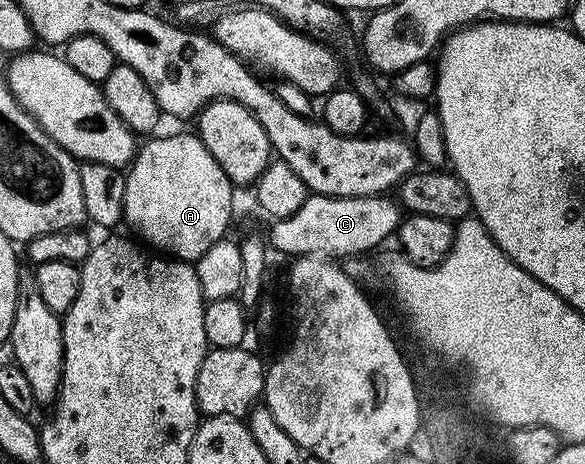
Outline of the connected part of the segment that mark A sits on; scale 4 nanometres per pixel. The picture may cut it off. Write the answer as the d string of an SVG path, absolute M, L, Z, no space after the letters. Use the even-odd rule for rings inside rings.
M195 133L156 137L149 137L145 141L149 142L137 149L136 157L127 167L123 221L129 222L145 238L145 243L153 242L157 251L195 263L210 244L229 233L234 187Z

